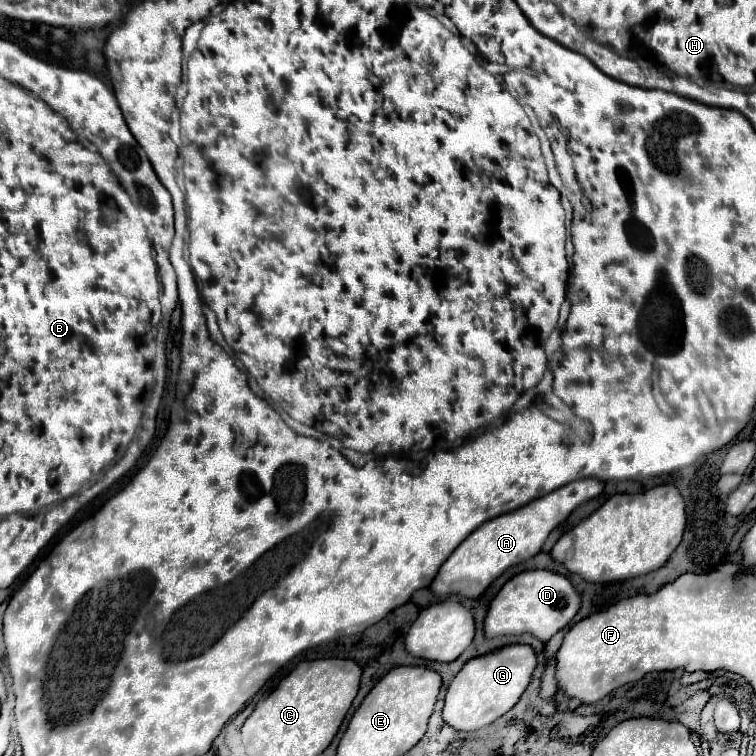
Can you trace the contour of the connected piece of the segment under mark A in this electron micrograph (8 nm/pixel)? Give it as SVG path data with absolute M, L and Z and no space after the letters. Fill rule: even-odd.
M597 479L573 481L571 485L565 485L545 497L539 497L521 509L515 509L511 513L499 515L483 523L439 567L439 573L431 583L431 591L439 597L461 595L461 597L477 599L509 567L535 557L541 551L541 545L549 537L549 533L555 527L559 527L575 507L597 497L601 491L603 491L603 483Z

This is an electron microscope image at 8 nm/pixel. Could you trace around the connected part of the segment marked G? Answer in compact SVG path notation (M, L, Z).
M507 645L491 655L467 661L447 689L443 707L445 723L457 731L475 731L491 725L519 701L531 681L535 665L537 659L529 645Z

